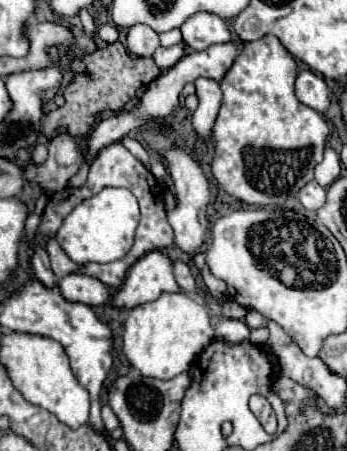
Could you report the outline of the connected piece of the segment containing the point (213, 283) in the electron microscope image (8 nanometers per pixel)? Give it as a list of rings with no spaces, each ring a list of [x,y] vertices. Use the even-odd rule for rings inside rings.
[[[205,273],[205,275],[203,275],[203,281],[205,281],[205,285],[207,285],[207,289],[209,289],[209,293],[211,293],[213,297],[217,297],[217,299],[227,297],[227,283],[225,283],[225,281],[213,277],[211,273]]]

